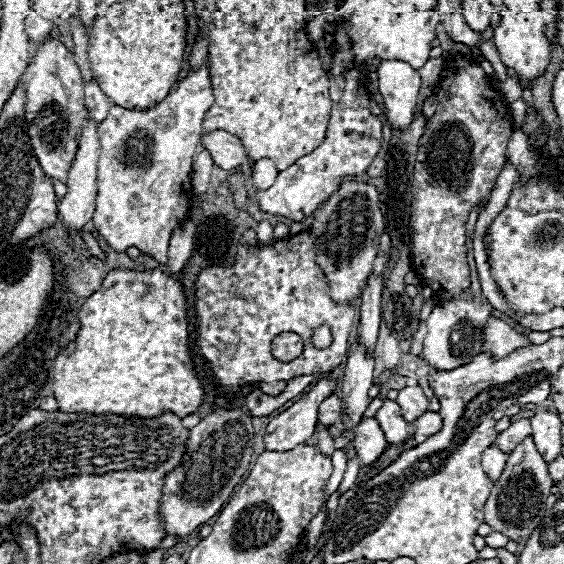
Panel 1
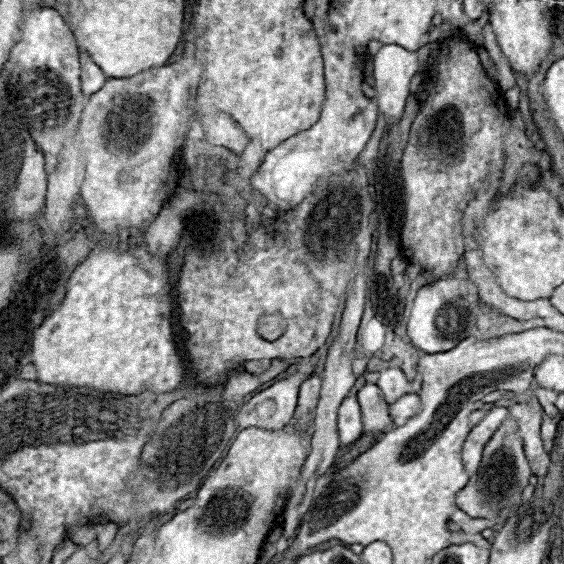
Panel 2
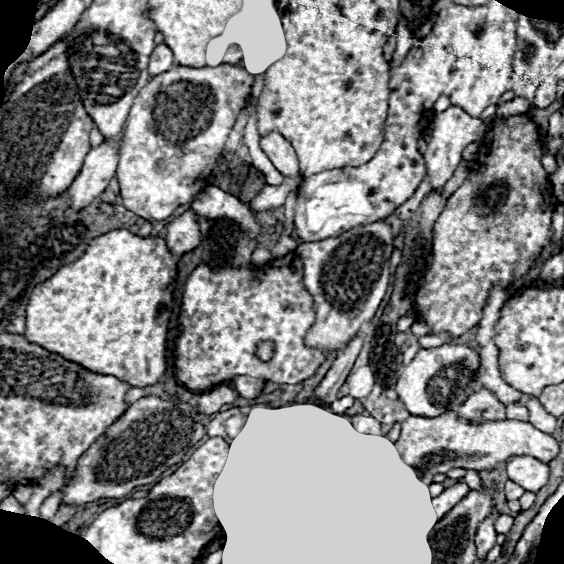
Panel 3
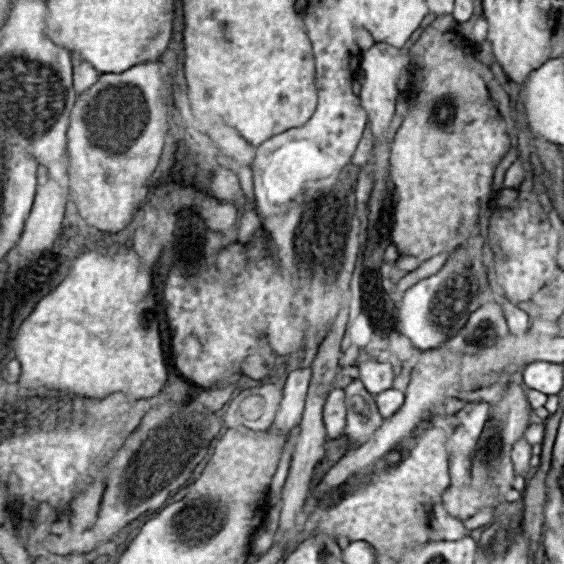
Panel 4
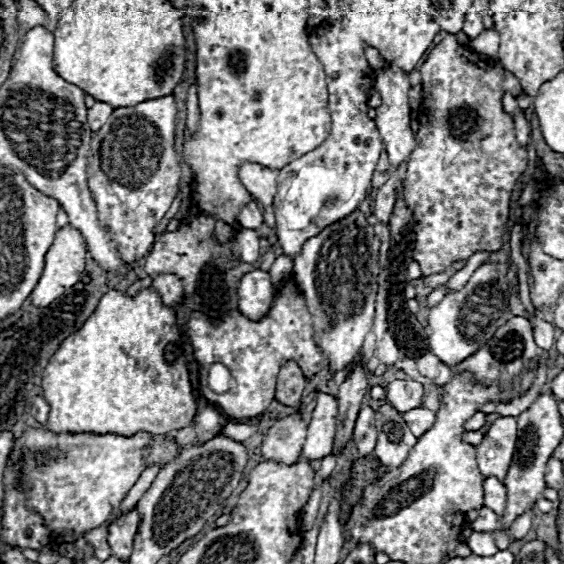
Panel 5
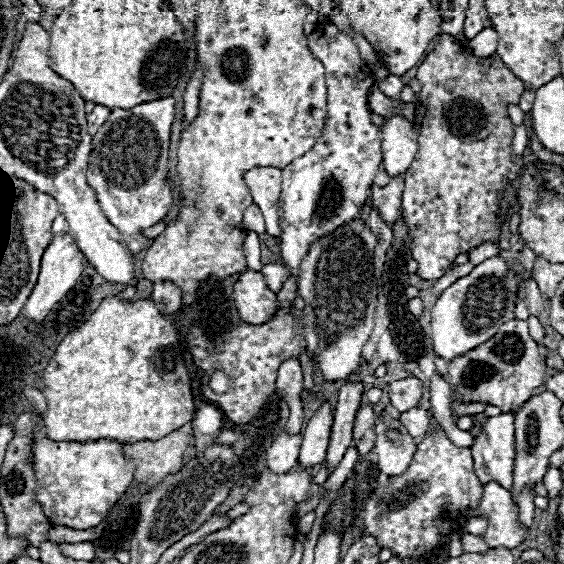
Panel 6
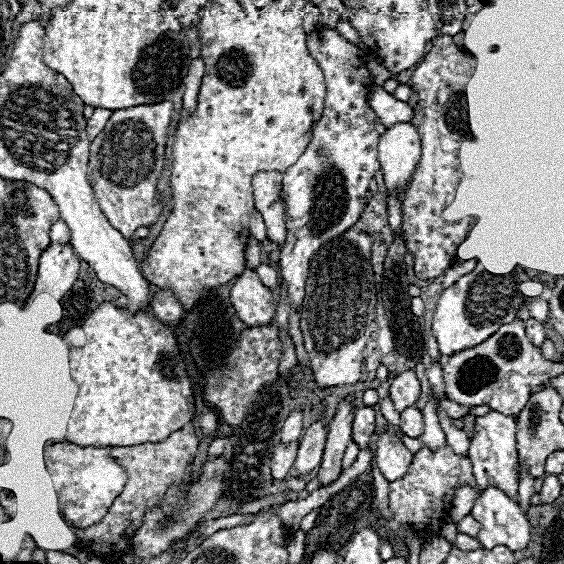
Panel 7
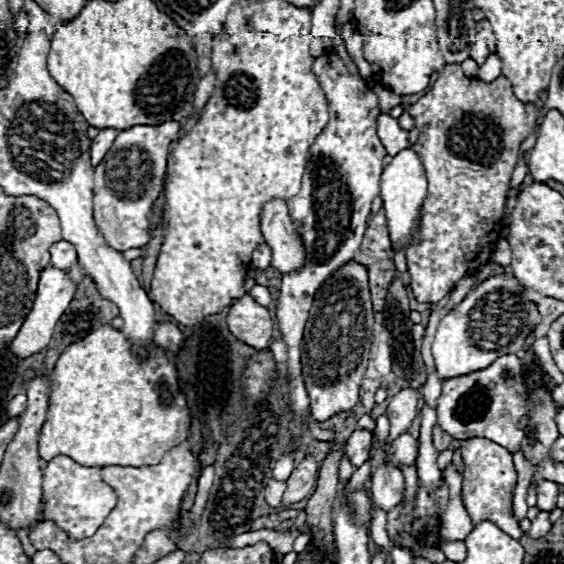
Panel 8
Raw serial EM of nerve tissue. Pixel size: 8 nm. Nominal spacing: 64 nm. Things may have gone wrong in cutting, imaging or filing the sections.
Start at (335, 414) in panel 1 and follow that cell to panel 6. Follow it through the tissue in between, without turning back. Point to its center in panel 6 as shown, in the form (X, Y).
(317, 436)

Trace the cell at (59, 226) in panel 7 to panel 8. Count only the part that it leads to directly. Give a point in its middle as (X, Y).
(64, 255)

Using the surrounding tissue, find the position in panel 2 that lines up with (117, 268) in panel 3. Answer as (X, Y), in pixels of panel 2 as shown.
(106, 292)

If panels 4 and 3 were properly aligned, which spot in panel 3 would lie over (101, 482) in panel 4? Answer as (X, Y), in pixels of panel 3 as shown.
(71, 458)

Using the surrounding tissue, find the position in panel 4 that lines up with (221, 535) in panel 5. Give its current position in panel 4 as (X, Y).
(184, 506)

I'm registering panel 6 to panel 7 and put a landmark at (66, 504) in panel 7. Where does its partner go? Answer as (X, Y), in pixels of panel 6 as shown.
(66, 504)

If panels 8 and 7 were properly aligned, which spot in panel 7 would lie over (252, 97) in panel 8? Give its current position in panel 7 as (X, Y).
(245, 76)

